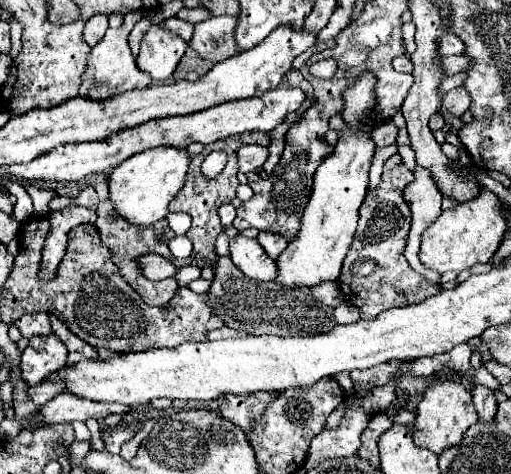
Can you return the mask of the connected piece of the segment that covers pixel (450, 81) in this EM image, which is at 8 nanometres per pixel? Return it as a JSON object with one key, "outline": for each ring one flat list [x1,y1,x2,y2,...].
{"outline":[[459,72,459,74,453,74,453,76,447,76,447,78,441,82,441,94,449,92,449,90,455,88,455,86,461,86,461,84,463,84,463,78,465,78,465,72]]}

